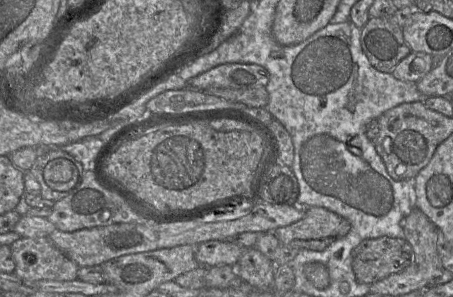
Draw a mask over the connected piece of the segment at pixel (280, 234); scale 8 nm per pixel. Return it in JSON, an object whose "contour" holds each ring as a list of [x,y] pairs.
{"contour":[[[310,207],[301,220],[277,228],[274,234],[284,246],[323,251],[350,230],[347,219],[323,207]]]}

